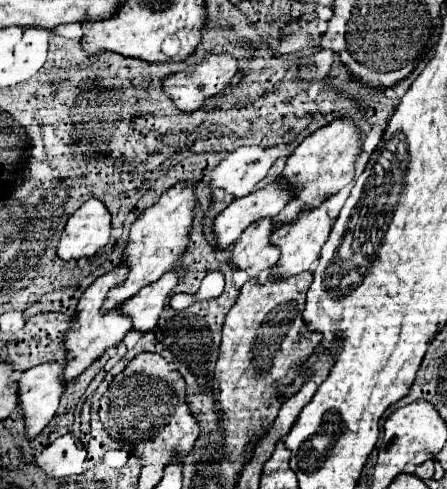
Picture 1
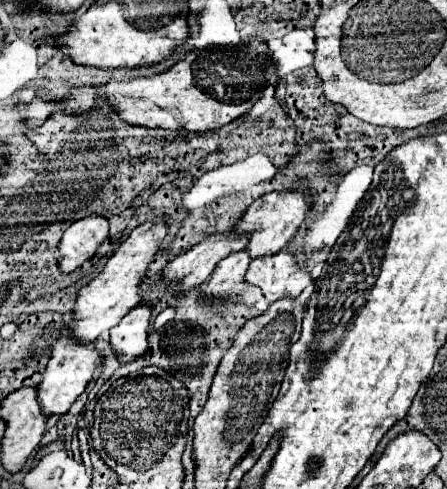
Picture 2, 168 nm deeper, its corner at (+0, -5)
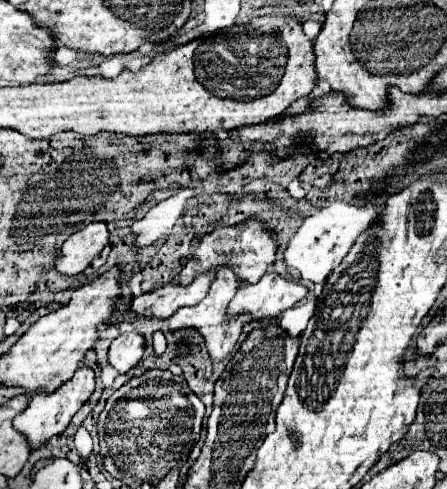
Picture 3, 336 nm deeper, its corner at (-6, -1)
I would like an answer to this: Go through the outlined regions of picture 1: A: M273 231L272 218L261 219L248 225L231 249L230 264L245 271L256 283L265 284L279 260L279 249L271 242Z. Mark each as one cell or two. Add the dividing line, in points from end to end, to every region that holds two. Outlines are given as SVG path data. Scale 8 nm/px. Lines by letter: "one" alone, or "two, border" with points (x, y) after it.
A: one

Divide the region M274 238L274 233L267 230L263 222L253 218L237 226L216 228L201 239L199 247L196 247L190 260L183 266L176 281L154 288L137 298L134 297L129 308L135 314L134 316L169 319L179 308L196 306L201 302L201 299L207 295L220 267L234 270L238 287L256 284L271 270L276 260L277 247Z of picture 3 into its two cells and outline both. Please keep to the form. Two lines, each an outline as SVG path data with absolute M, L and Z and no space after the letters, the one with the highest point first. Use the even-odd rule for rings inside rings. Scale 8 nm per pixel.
M253 218L237 226L216 228L201 239L199 247L196 247L190 260L183 266L176 281L181 286L190 286L198 275L207 273L208 270L228 267L234 270L238 287L256 284L271 270L276 260L277 247L274 238L274 233L267 230L263 222Z
M212 269L198 275L190 286L181 286L178 281L174 281L154 288L134 297L129 308L134 316L169 319L179 308L199 304L207 295L211 282L215 280L216 272L217 269Z

